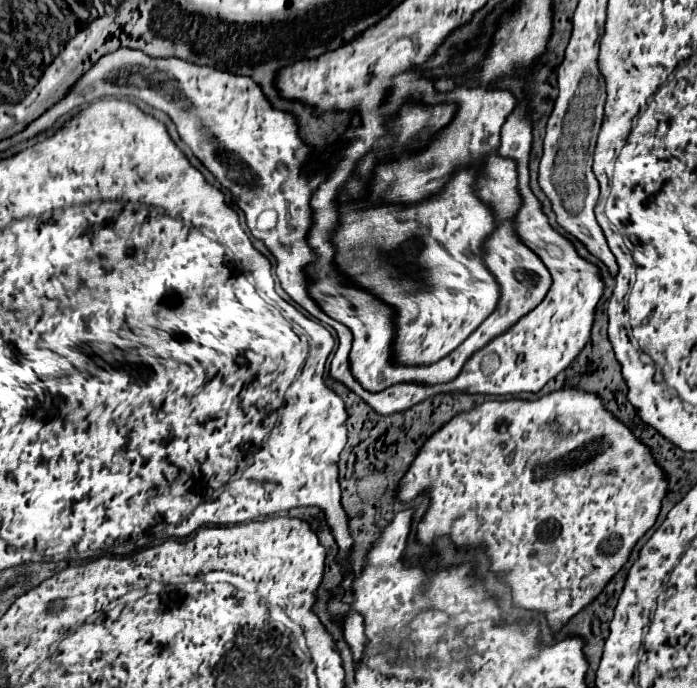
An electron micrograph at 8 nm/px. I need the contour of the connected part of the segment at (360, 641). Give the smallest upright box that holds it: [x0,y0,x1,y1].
[344,610,368,662]

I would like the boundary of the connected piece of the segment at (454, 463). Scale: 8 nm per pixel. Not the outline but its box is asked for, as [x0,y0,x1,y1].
[398,388,668,634]

